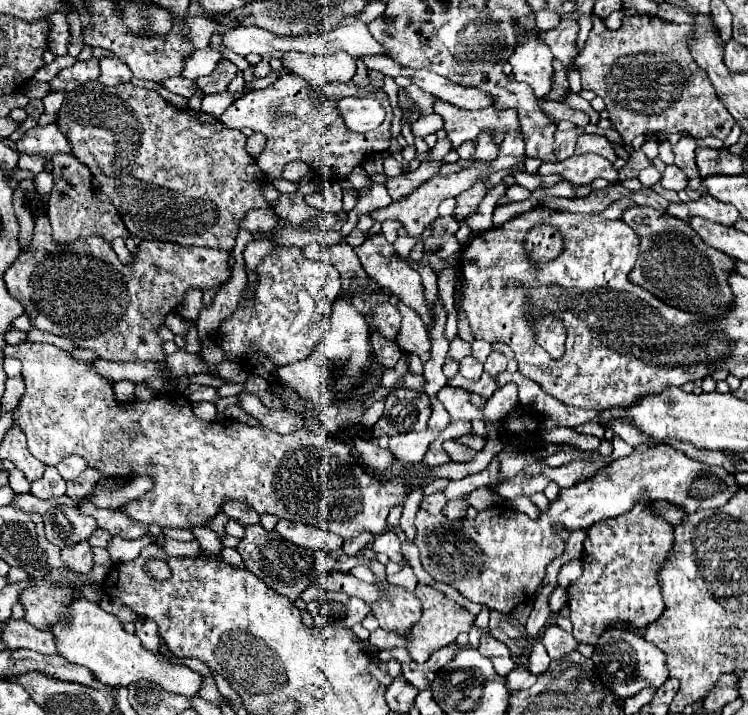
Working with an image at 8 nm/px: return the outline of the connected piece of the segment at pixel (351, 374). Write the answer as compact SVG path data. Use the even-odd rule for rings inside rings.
M344 291L336 297L332 307L330 329L324 335L324 339L318 343L318 347L312 351L312 355L308 355L308 359L280 367L278 375L290 389L294 389L304 399L312 401L316 407L332 405L332 401L338 401L344 395L344 391L358 385L364 369L368 367L368 357L370 357L368 337L370 337L370 329L364 317L356 311L356 307L352 307L352 293Z

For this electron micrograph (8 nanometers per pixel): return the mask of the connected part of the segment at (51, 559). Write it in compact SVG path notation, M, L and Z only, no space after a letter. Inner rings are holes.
M34 512L28 514L31 516L32 520L36 524L37 539L39 543L38 545L40 545L40 547L42 547L42 549L45 551L48 564L53 568L68 569L68 571L74 572L76 575L78 575L78 572L70 569L61 560L60 548L56 545L51 544L46 539L42 516Z

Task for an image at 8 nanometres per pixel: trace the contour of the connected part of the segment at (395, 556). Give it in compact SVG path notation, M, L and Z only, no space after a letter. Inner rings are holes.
M386 531L384 535L378 535L378 537L370 543L370 547L372 547L376 553L386 553L386 555L390 557L390 561L402 565L402 549L400 549L402 545L400 545L400 541L398 541L398 537L396 537L394 531Z

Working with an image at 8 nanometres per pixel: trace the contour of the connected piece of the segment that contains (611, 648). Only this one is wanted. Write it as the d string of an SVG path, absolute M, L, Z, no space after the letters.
M608 629L604 635L600 635L598 643L594 645L594 655L592 661L596 663L596 671L600 671L600 679L608 683L608 689L618 697L626 699L632 697L634 693L642 691L644 687L660 687L666 677L666 655L652 643L644 641L640 635L628 631L628 629Z

